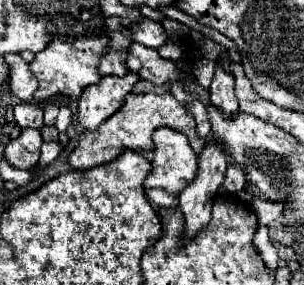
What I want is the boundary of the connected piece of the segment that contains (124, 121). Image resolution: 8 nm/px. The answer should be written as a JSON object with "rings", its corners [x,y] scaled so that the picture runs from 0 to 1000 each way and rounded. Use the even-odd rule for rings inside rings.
{"rings":[[[424,326],[411,340],[405,375],[365,404],[345,432],[332,432],[332,446],[319,460],[280,460],[260,474],[253,516],[234,530],[220,572],[234,579],[234,593],[299,593],[319,586],[332,572],[352,572],[365,558],[378,558],[398,523],[438,523],[438,530],[503,530],[503,460],[516,446],[563,446],[602,474],[615,474],[622,509],[635,516],[635,530],[648,544],[661,544],[668,516],[674,516],[674,488],[655,488],[641,474],[641,425],[635,411],[609,389],[609,368],[589,361],[563,326],[536,326],[536,333],[510,333],[510,326],[477,326],[477,333],[438,333]]]}

